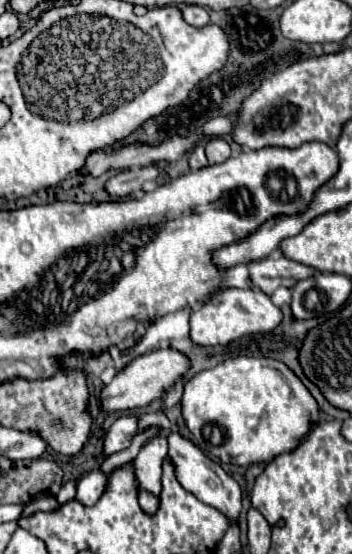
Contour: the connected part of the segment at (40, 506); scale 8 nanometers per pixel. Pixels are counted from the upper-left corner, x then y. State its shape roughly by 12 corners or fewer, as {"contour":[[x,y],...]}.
{"contour":[[36,498],[24,508],[28,516],[36,512],[52,512],[60,504],[52,498]]}

